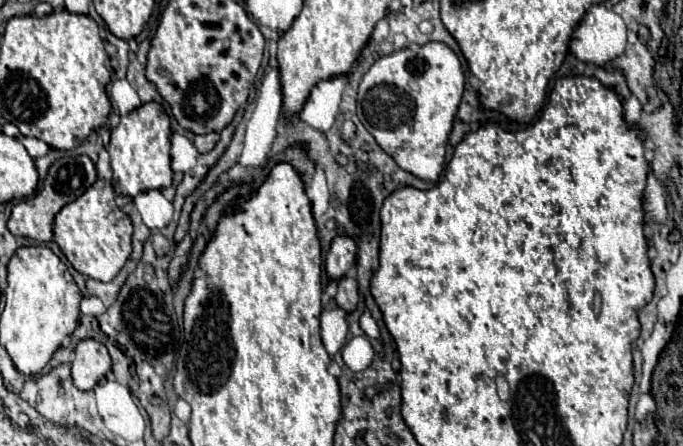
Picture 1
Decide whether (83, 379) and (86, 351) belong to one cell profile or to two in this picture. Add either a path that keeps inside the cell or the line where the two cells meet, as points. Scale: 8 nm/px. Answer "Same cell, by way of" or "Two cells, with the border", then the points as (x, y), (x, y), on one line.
Same cell, by way of (84, 371)

